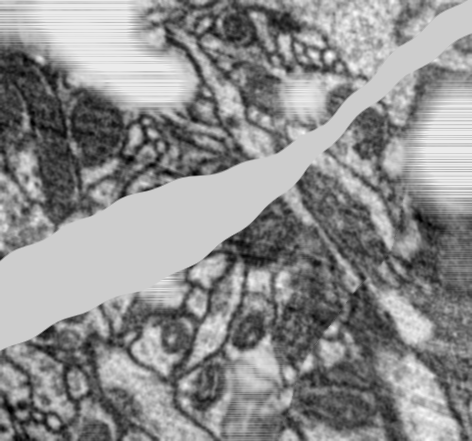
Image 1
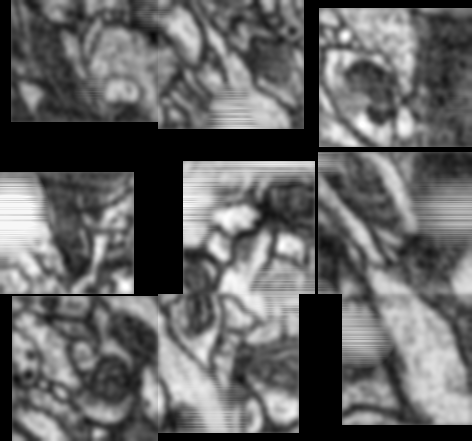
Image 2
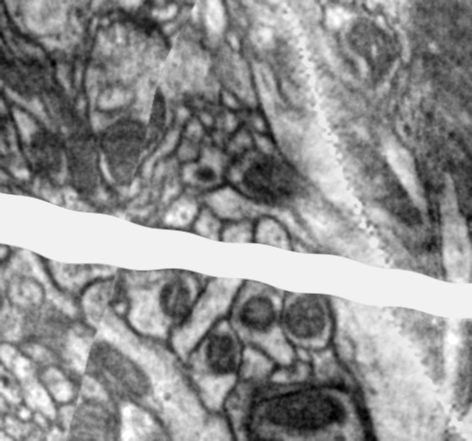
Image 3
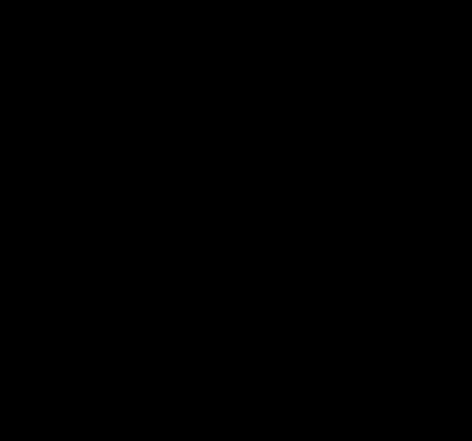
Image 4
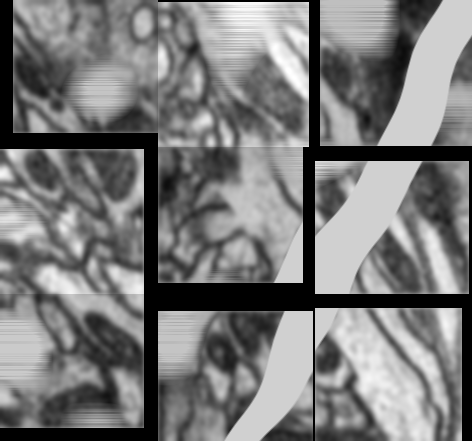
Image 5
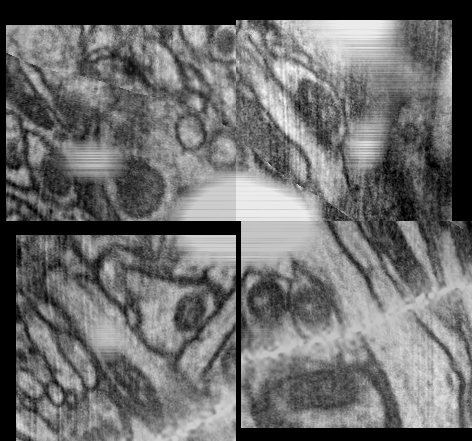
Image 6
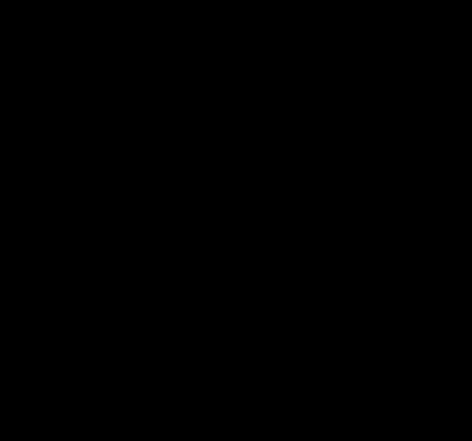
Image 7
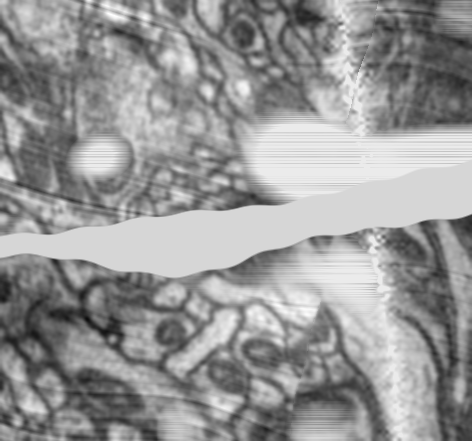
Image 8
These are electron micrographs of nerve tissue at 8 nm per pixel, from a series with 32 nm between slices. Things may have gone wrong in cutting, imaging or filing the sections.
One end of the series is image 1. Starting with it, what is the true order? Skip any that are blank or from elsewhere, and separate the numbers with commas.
1, 2, 3, 8, 6, 5

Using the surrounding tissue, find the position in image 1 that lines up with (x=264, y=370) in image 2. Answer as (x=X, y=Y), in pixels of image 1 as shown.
(x=303, y=404)

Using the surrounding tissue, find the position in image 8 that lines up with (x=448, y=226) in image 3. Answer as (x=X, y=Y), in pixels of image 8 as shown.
(x=451, y=255)

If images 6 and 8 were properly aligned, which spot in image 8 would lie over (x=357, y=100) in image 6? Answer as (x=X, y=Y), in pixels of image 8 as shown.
(x=412, y=13)

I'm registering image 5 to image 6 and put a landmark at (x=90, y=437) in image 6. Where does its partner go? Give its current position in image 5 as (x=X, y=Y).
(x=61, y=397)

